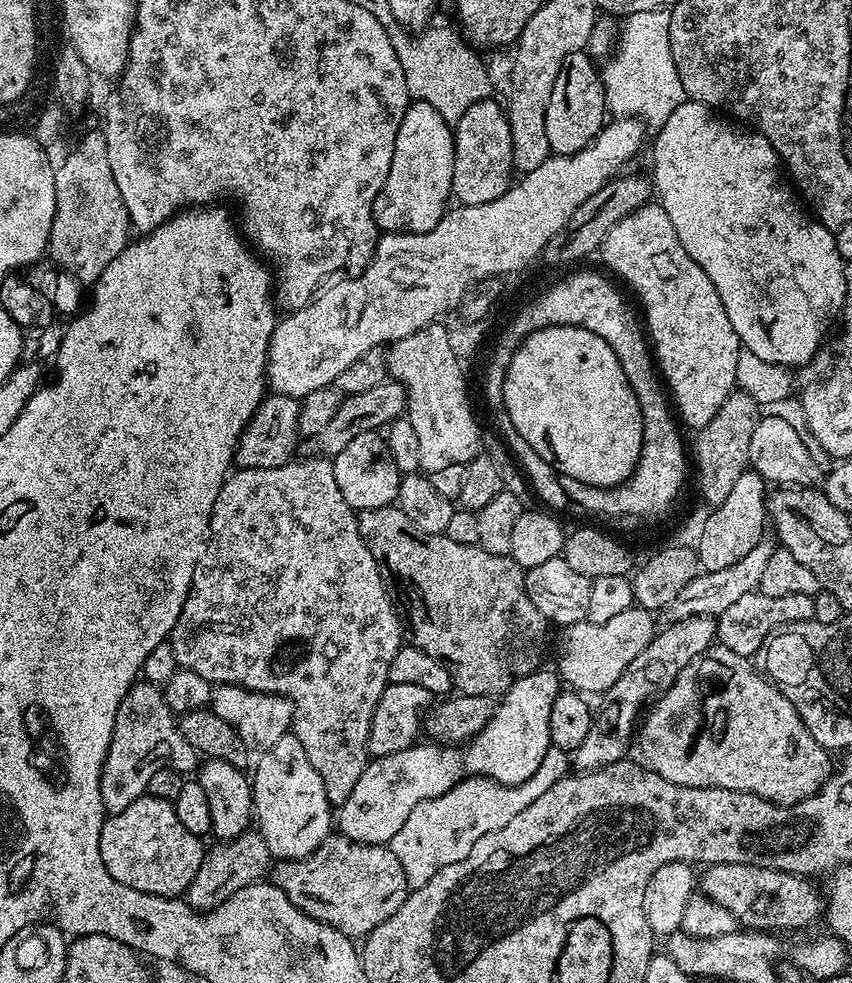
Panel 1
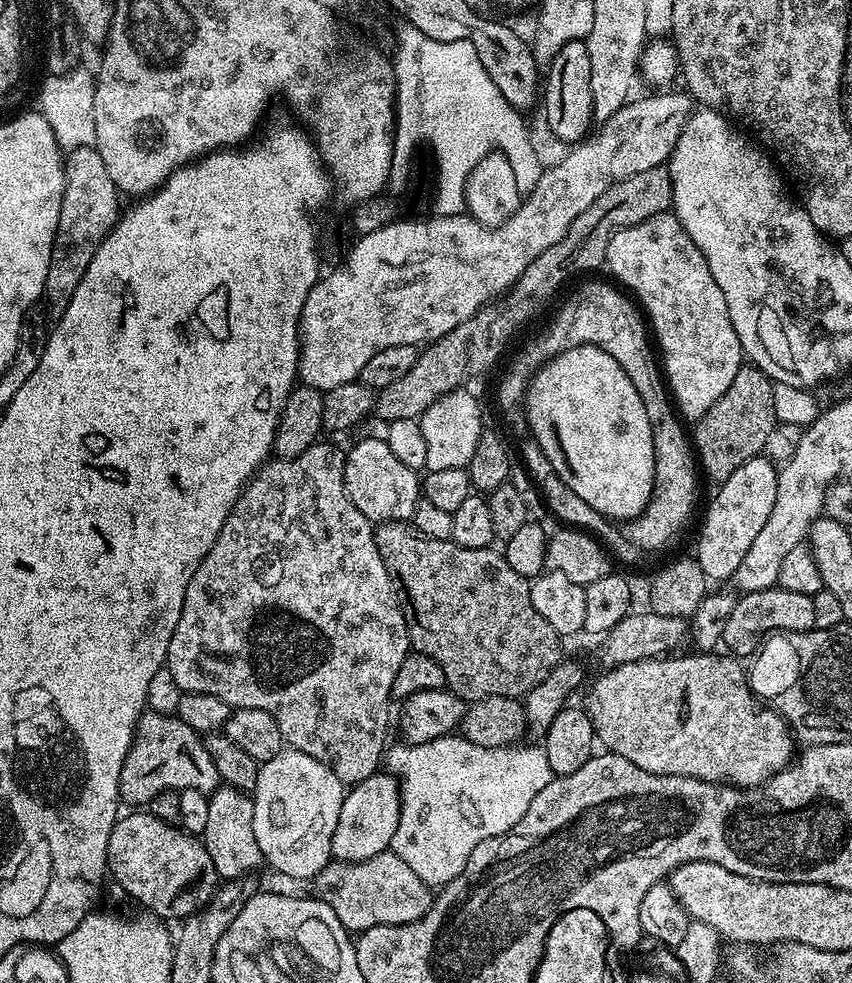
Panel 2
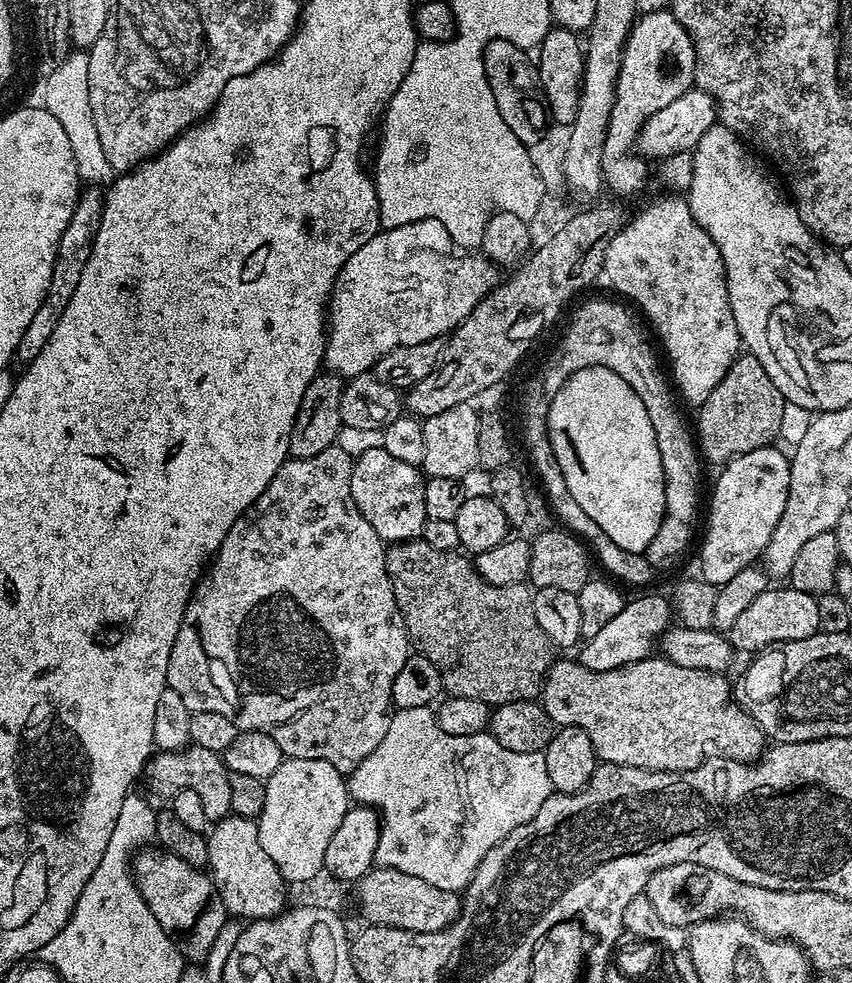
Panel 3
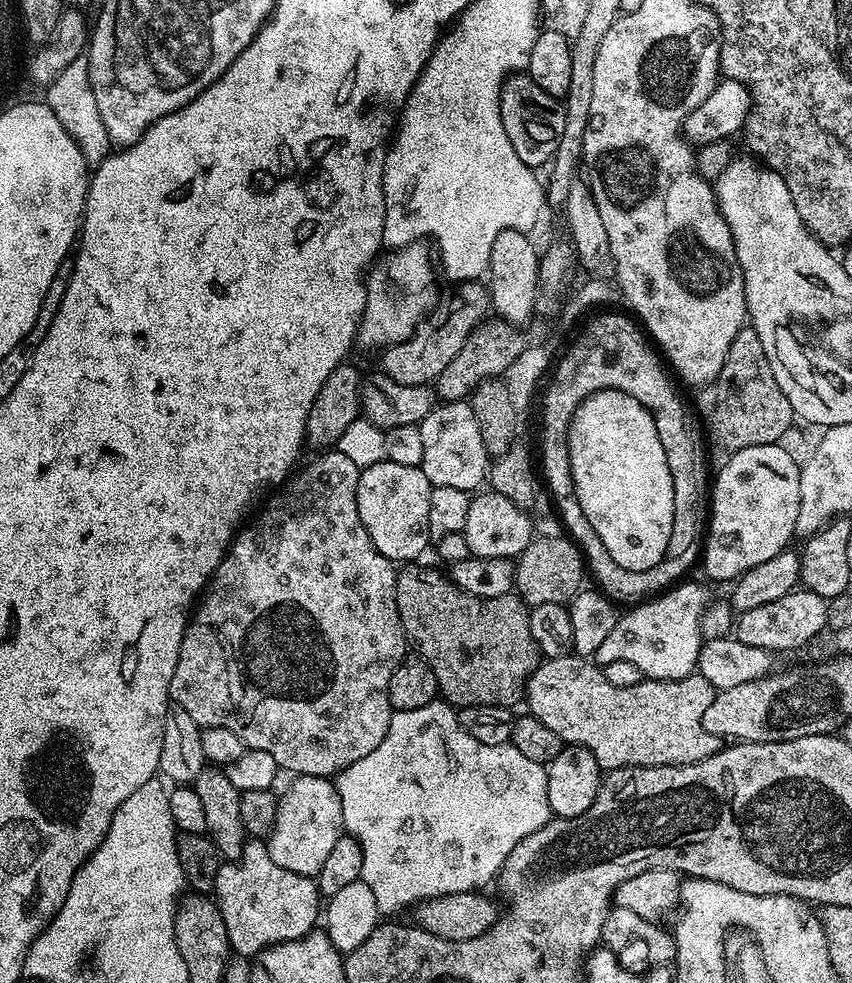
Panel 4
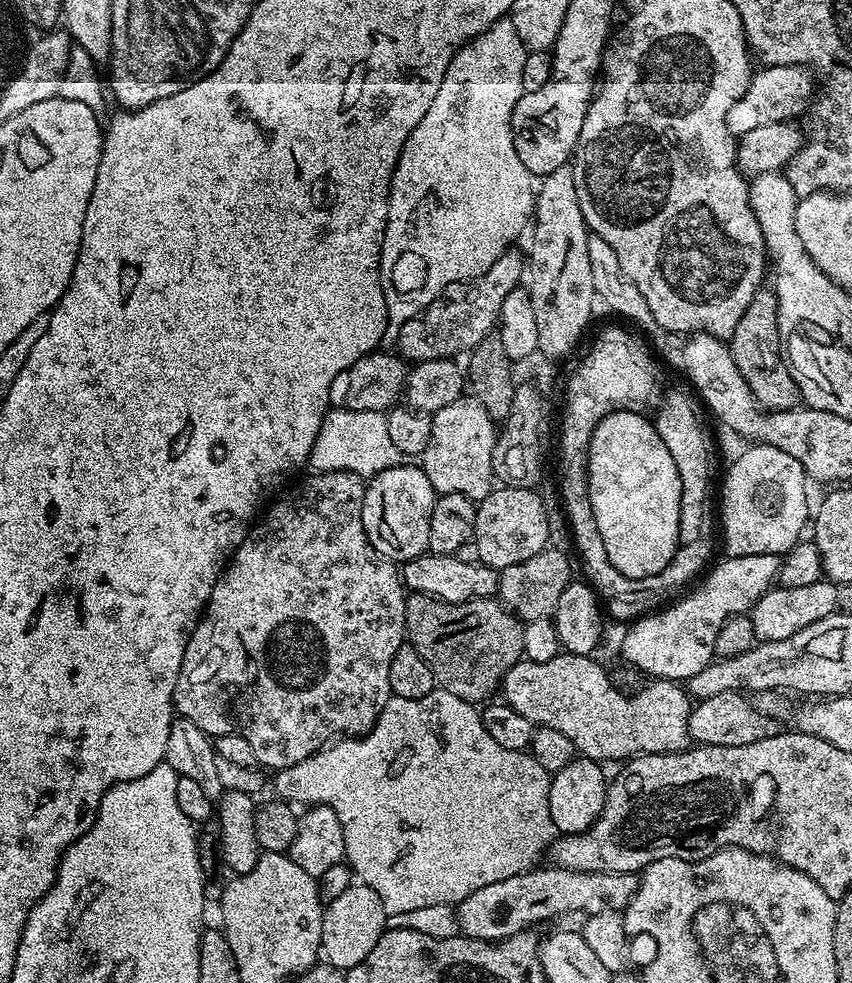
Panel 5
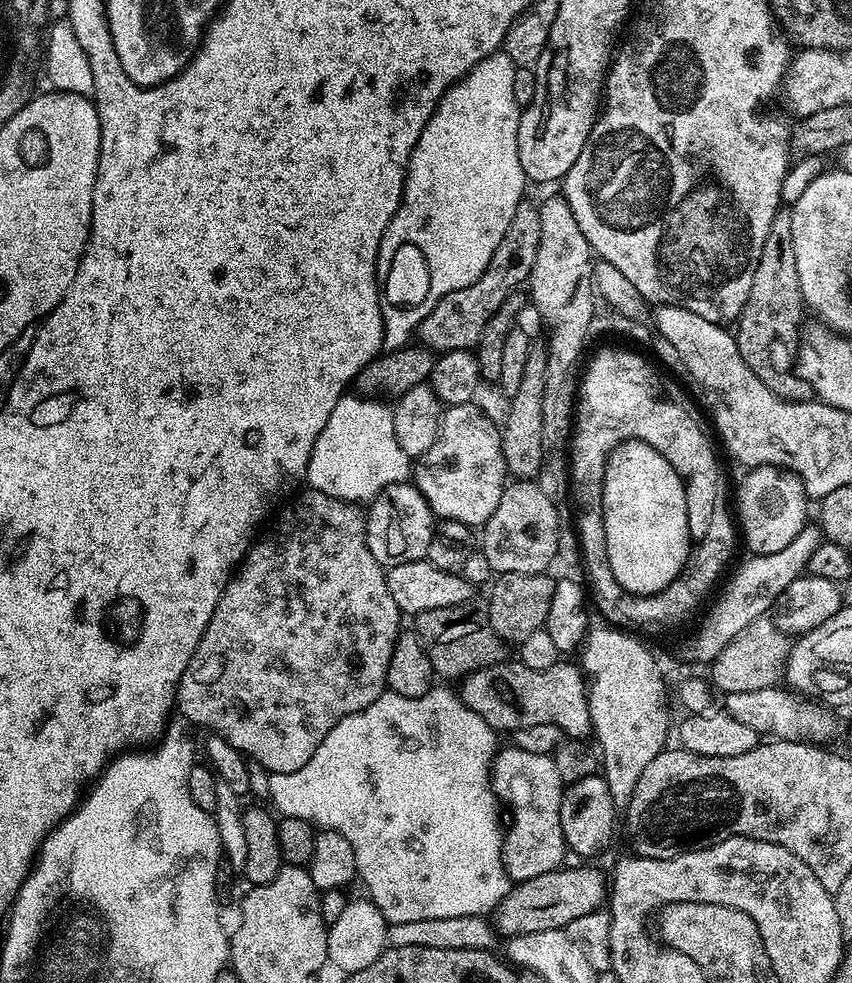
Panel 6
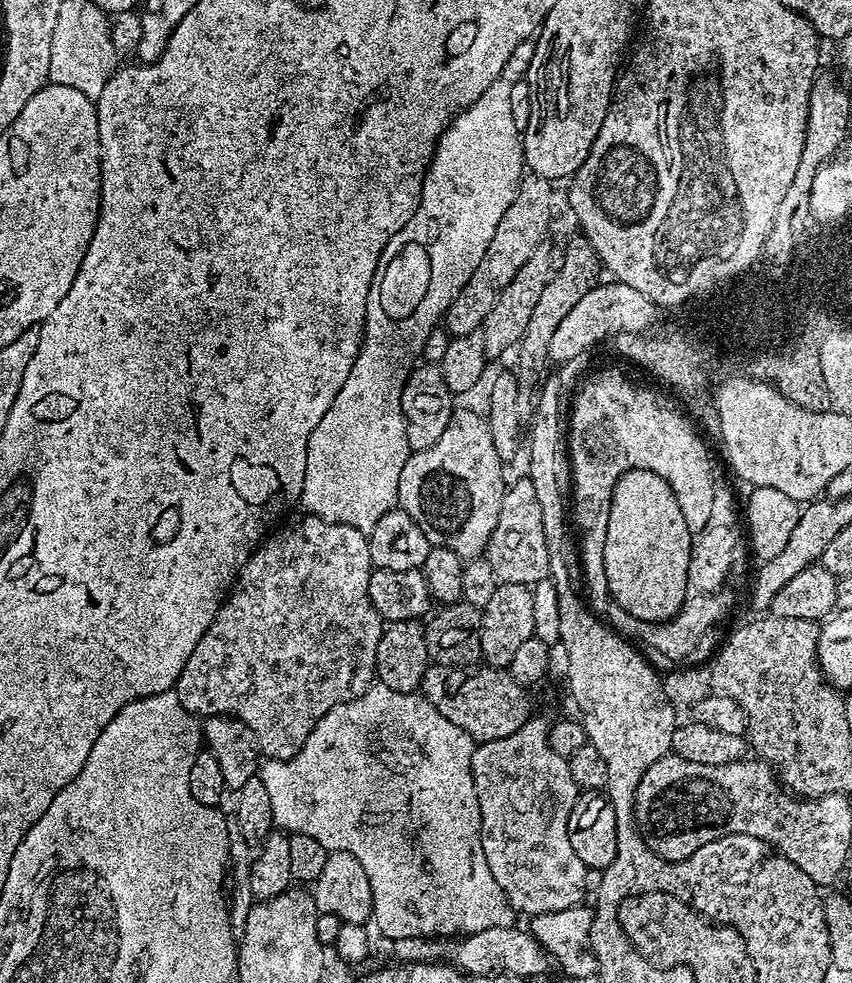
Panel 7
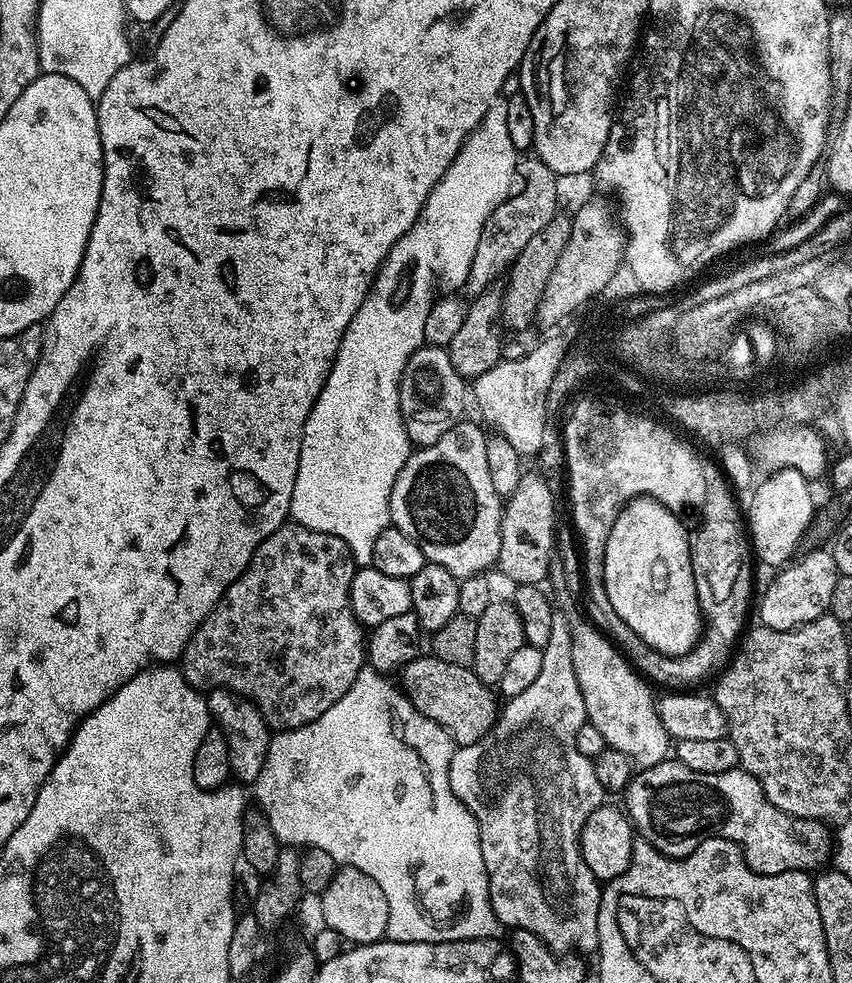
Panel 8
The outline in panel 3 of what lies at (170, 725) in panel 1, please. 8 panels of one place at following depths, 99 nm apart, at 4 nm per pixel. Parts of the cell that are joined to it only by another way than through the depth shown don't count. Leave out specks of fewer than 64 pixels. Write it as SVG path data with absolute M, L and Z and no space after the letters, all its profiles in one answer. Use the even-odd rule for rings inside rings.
M189 746L183 750L160 750L148 761L143 779L164 798L178 794L178 790L194 790L202 798L202 807L206 809L206 818L210 822L221 820L231 813L230 773L225 766L221 753L202 750Z

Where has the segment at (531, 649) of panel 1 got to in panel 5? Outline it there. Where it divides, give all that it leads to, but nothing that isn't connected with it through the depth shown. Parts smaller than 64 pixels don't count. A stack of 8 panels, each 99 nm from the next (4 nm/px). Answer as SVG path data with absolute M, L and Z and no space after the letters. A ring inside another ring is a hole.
M412 594L404 605L407 643L430 666L437 685L469 702L484 700L501 687L504 675L524 656L524 624L499 599L447 604Z

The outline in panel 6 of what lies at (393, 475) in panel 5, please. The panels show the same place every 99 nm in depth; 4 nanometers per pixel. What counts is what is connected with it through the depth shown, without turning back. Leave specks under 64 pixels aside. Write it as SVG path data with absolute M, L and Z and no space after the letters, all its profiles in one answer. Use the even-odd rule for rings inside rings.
M405 482L386 486L374 497L366 508L366 531L370 554L382 566L423 560L434 538L434 517L428 503L416 489L415 483Z

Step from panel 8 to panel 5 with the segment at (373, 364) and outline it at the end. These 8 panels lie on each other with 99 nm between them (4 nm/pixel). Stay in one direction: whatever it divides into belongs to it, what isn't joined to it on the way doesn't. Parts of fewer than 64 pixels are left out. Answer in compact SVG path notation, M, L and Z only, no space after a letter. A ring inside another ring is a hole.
M508 18L497 20L481 36L476 36L468 41L463 48L457 50L450 62L450 66L442 78L442 86L438 86L438 94L434 94L434 102L430 102L430 110L426 110L422 122L418 122L418 126L414 126L410 138L406 138L406 142L402 146L396 169L392 175L392 185L388 191L388 224L384 227L384 243L380 245L380 282L388 290L396 287L397 292L397 296L394 296L394 294L386 295L388 319L393 325L404 324L411 316L417 316L419 312L429 308L432 305L432 301L440 297L442 290L446 290L446 286L461 284L464 280L473 280L479 276L484 276L486 270L490 270L490 266L494 266L494 262L498 262L498 258L504 252L509 251L511 244L508 243L524 227L527 229L530 221L533 219L536 207L534 177L530 170L526 170L526 166L522 166L522 162L518 158L518 150L514 146L514 138L512 137L512 111L526 91L524 67L526 66L528 54L528 48L525 47L522 38L518 36L518 30L515 29L511 19ZM404 252L417 256L424 263L424 268L396 268L399 266ZM345 406L329 411L318 430L318 438L308 455L307 467L316 472L353 472L361 478L371 478L382 470L401 463L400 451L390 442L384 412L352 412Z

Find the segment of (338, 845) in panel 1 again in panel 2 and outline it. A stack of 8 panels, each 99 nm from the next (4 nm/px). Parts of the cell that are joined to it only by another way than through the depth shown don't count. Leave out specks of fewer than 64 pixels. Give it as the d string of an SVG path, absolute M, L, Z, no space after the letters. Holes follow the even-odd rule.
M392 850L374 854L374 858L366 858L362 862L332 860L316 875L315 884L315 899L326 902L330 910L338 914L338 922L342 922L342 926L352 934L365 932L374 926L398 926L420 920L426 914L426 910L430 910L434 899L433 889L424 884L422 878L418 878L418 874L414 874L414 870L410 870L403 858Z

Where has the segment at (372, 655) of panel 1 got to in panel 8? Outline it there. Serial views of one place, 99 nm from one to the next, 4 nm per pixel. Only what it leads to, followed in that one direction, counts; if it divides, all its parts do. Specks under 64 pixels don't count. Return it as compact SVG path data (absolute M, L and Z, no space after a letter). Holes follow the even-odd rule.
M286 522L270 538L266 538L256 547L256 553L250 558L246 570L226 590L226 594L216 604L216 608L200 624L200 629L192 637L182 657L182 671L186 682L192 688L201 690L224 689L227 692L237 692L239 696L245 696L256 705L256 709L264 715L264 721L268 723L269 729L281 732L291 732L293 728L301 728L310 722L314 722L342 694L346 694L354 686L358 674L366 666L366 632L365 629L354 618L350 610L350 582L354 578L358 565L353 560L346 542L342 538L334 538L332 534L322 534L318 530L310 530L306 526L295 522Z

